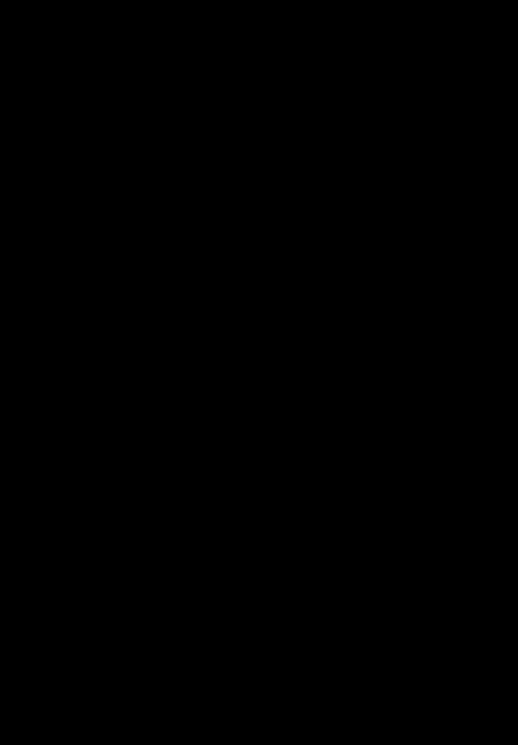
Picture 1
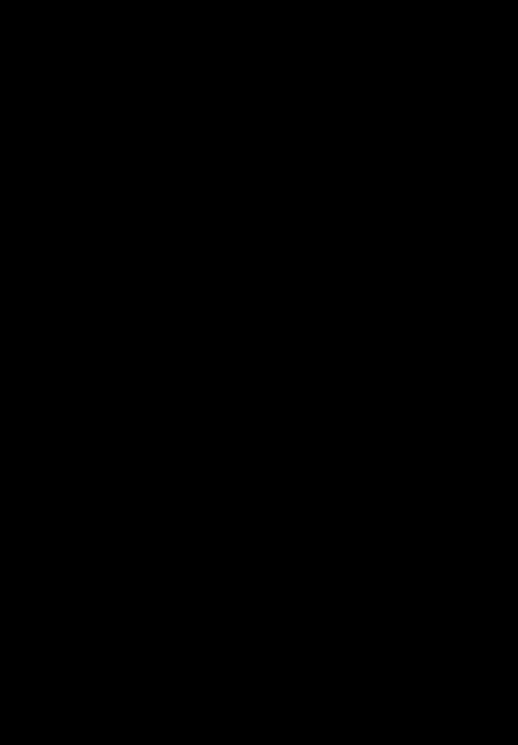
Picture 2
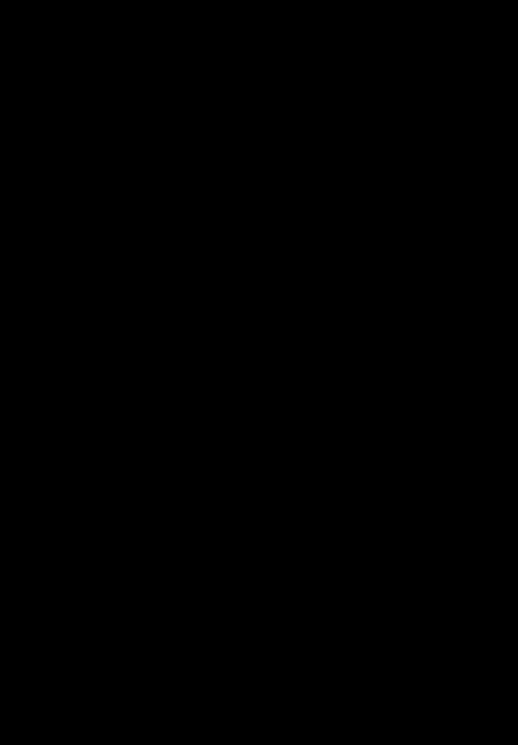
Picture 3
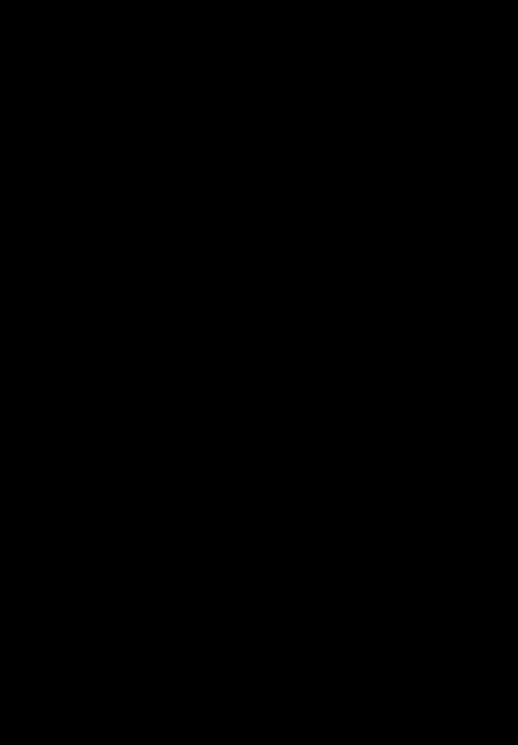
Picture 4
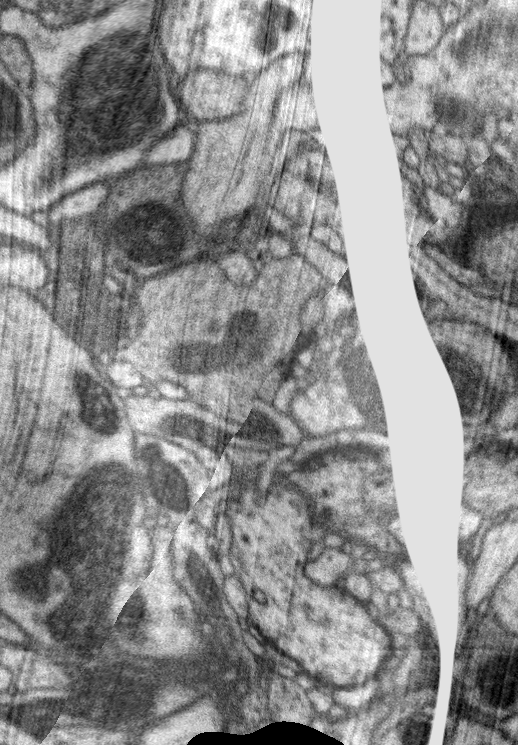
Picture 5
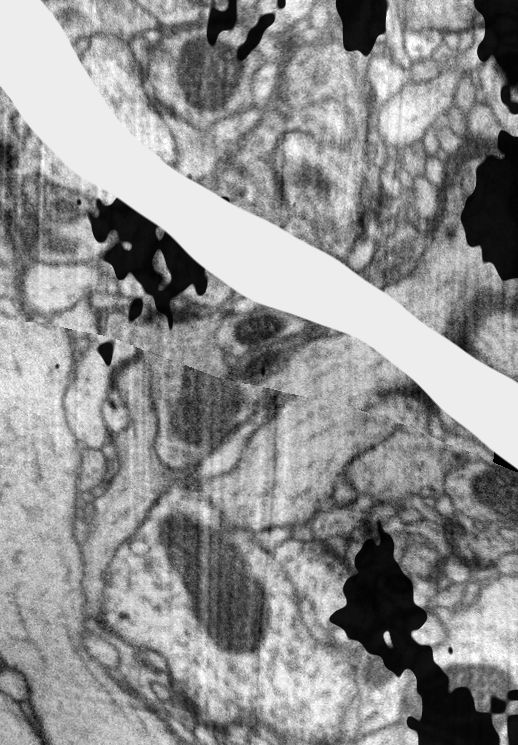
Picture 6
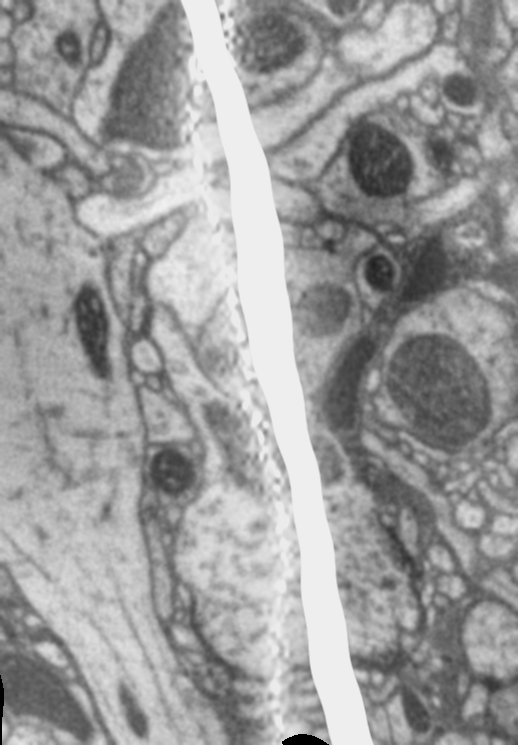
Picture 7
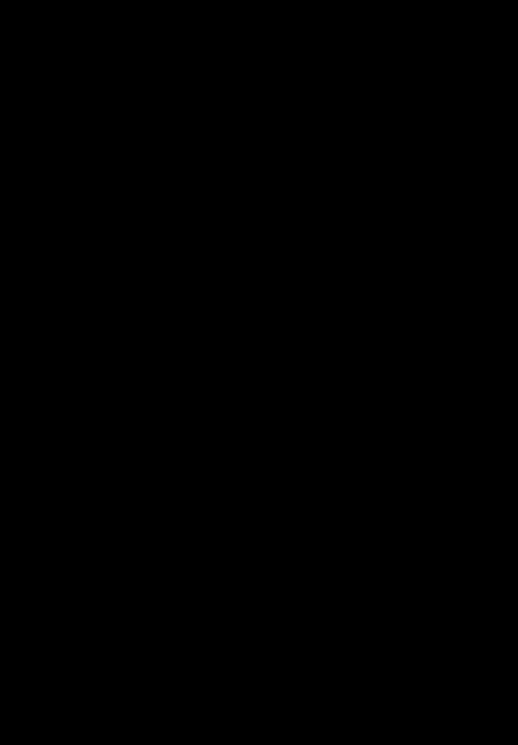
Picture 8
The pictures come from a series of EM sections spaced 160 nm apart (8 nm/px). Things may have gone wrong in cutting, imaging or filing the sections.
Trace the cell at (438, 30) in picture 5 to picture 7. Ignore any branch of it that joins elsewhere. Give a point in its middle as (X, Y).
(409, 29)

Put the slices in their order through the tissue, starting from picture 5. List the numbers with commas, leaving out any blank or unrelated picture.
5, 7, 6

